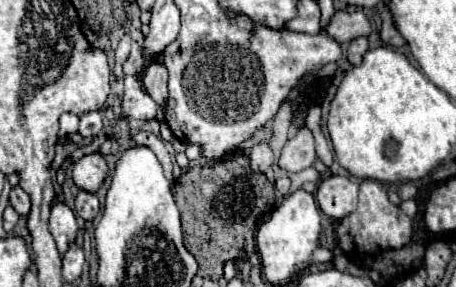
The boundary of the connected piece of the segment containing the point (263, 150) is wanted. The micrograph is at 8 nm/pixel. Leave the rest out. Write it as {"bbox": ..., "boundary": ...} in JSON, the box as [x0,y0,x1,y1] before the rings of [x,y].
{"bbox":[250,142,274,172],"boundary":[[[258,142],[250,148],[250,166],[254,172],[268,172],[274,162],[274,154],[268,142]]]}

